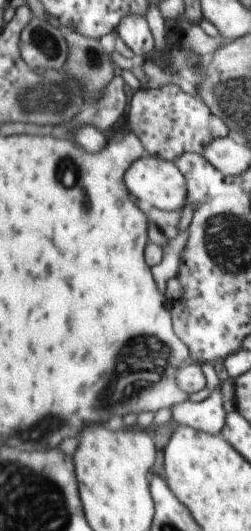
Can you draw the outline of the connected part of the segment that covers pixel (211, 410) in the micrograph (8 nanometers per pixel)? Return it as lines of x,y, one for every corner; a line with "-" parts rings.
222,362
213,364
215,375
219,379
219,387
211,391
209,396
200,402
184,401
171,408
169,421
177,427
190,427
203,433
217,435
225,425
225,411
221,400
221,385
228,375

